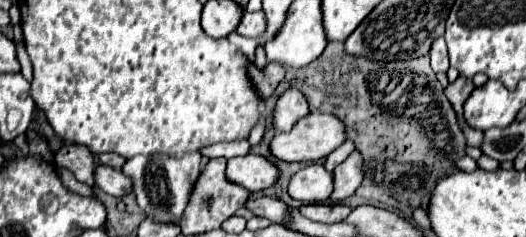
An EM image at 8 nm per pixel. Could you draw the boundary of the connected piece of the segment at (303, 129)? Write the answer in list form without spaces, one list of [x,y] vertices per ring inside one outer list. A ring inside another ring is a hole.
[[[307,114],[299,122],[295,122],[295,126],[289,132],[277,132],[269,142],[269,150],[277,160],[283,160],[283,162],[319,160],[343,144],[345,140],[343,130],[345,130],[343,122],[339,122],[339,118],[331,114]]]

